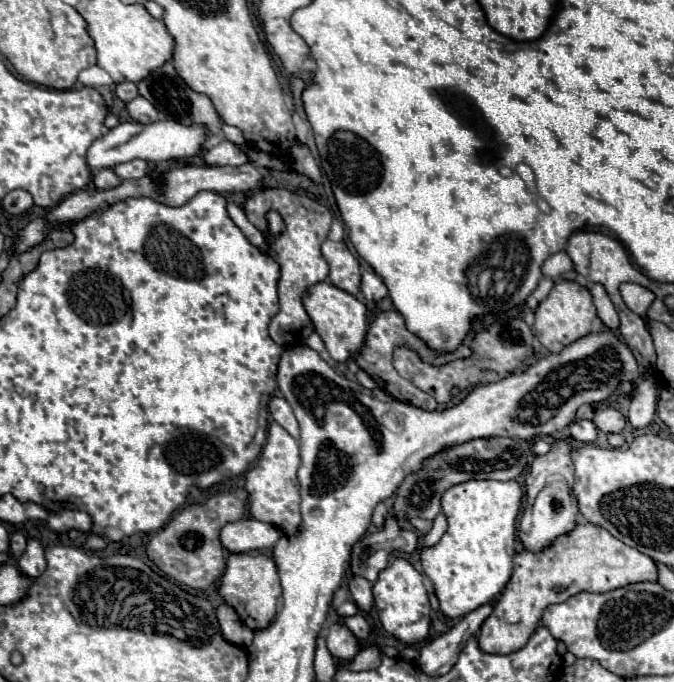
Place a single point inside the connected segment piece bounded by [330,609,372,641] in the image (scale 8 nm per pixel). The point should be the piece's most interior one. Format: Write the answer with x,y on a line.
357,624

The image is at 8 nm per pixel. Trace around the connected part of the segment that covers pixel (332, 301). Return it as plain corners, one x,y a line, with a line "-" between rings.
322,281
312,285
304,297
302,297
304,309
310,315
312,323
314,323
314,331
322,337
326,351
330,353
330,357
338,363
348,361
354,353
360,351
364,337
366,337
366,305
360,303
354,295
340,291
338,287

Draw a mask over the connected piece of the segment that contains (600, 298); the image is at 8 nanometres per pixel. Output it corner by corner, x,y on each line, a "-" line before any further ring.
592,285
590,293
592,293
592,297
594,297
594,305
596,305
596,309
598,309
598,317
602,319
602,323
604,323
608,329
616,331
618,325
620,325
620,321
618,321
618,311
614,309
614,305
612,305
608,293
604,291
604,287
602,287
602,285

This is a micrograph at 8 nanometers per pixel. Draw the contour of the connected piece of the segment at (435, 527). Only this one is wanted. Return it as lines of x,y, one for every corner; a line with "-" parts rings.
440,513
432,522
431,530
424,536
424,546
430,547
438,543
442,535
445,533
448,525
446,517
443,513

